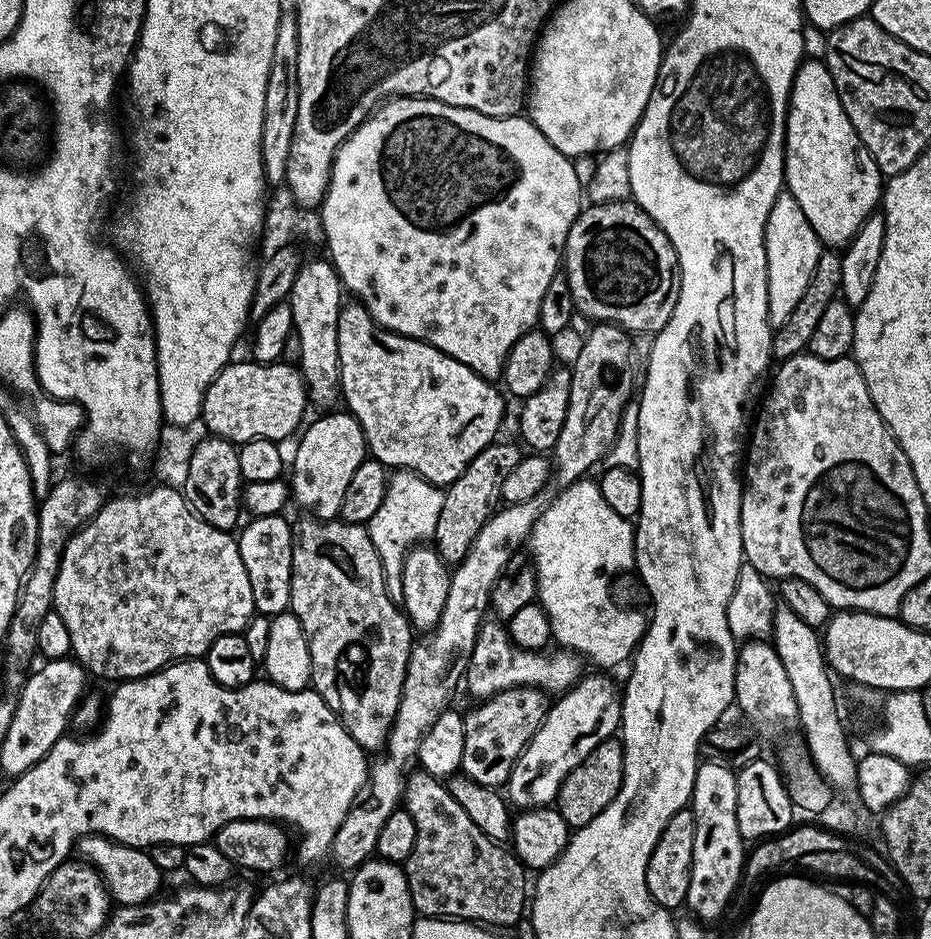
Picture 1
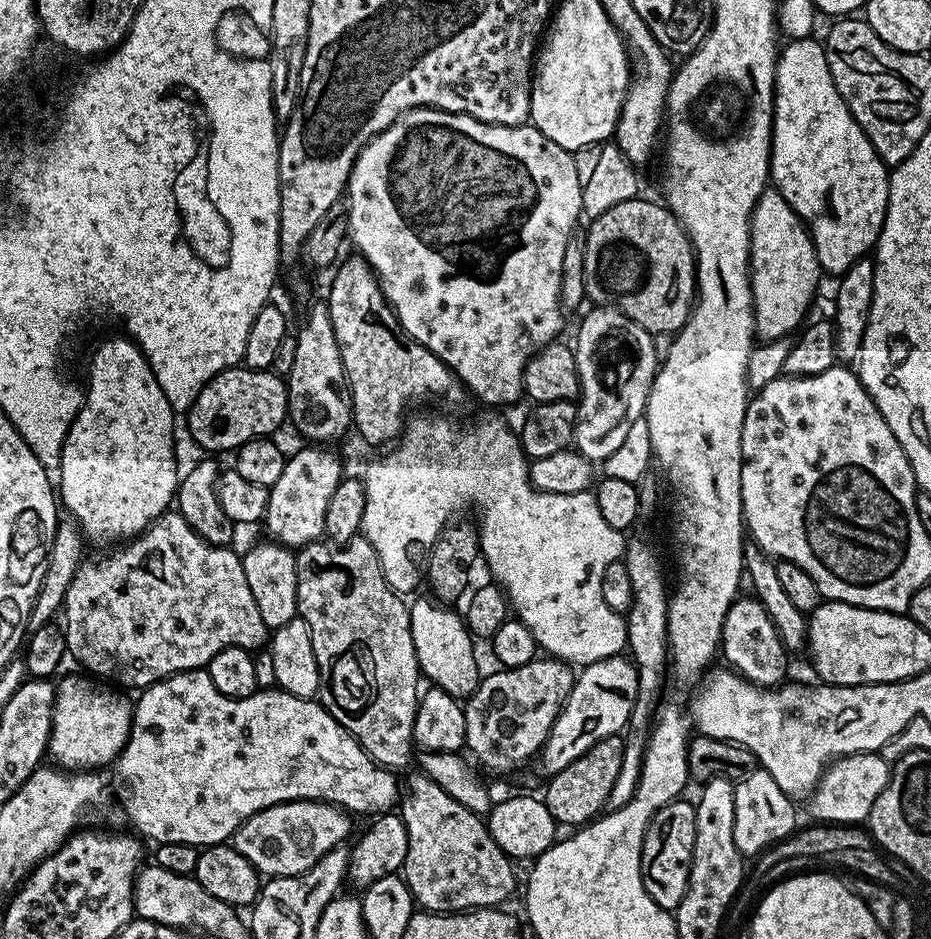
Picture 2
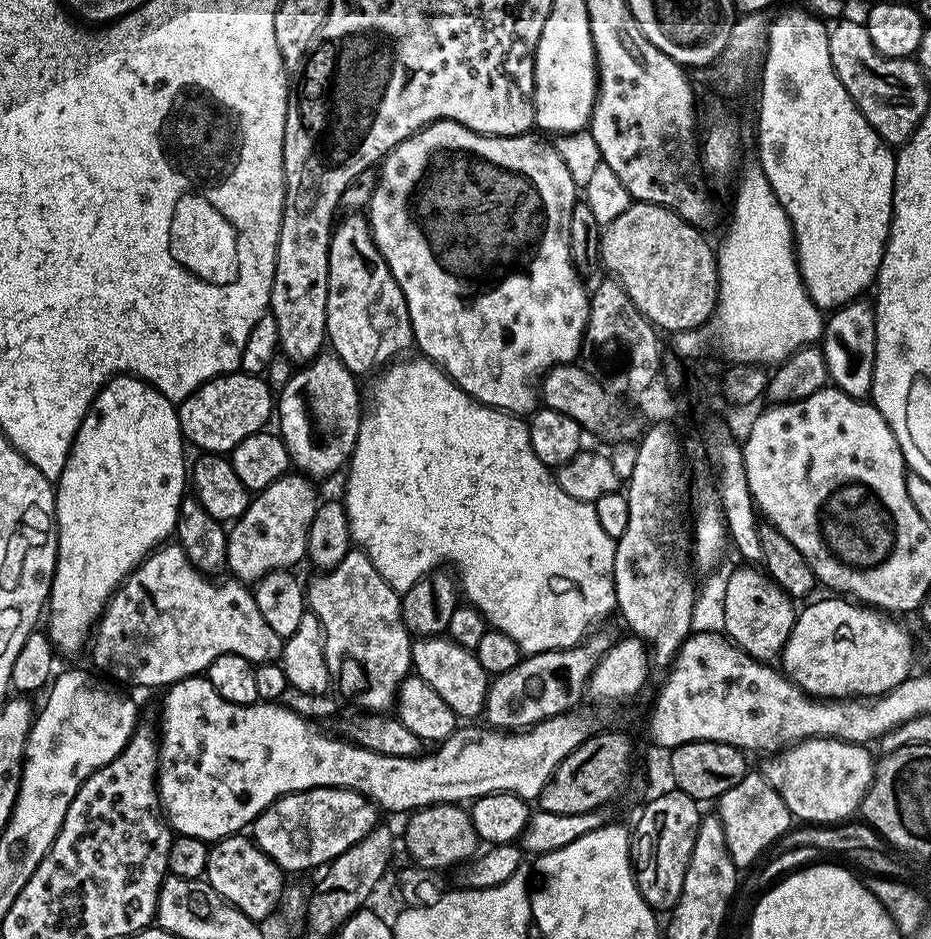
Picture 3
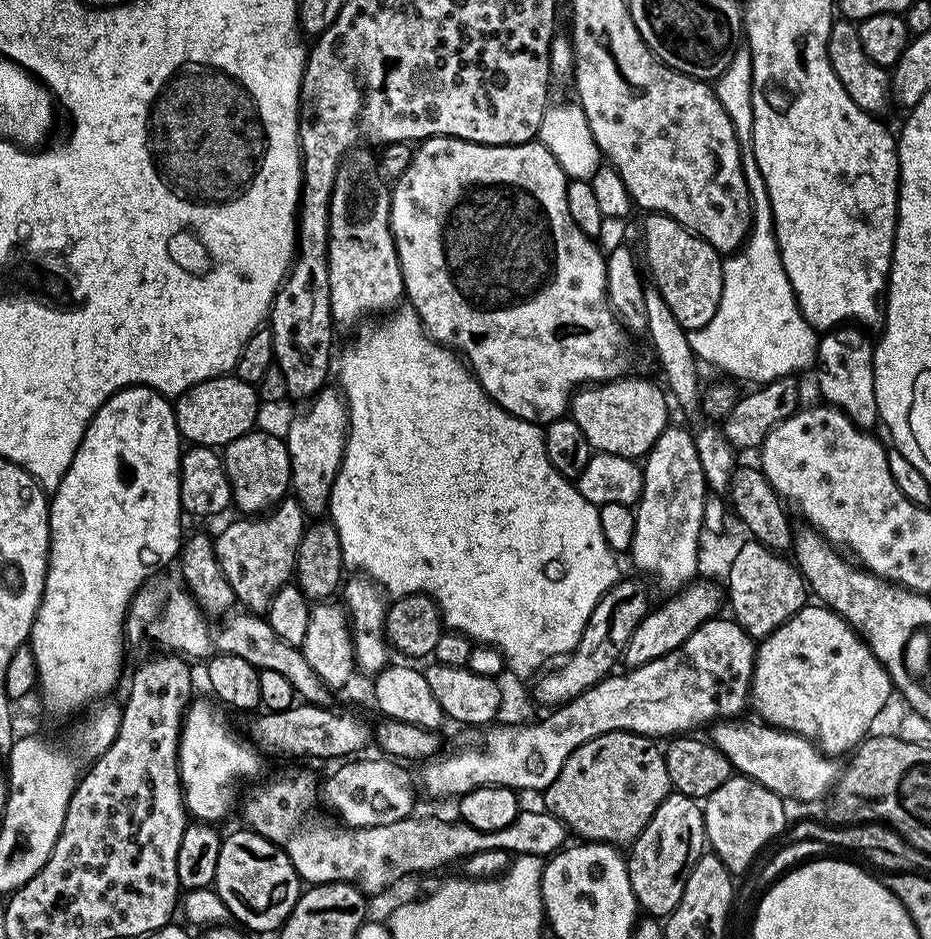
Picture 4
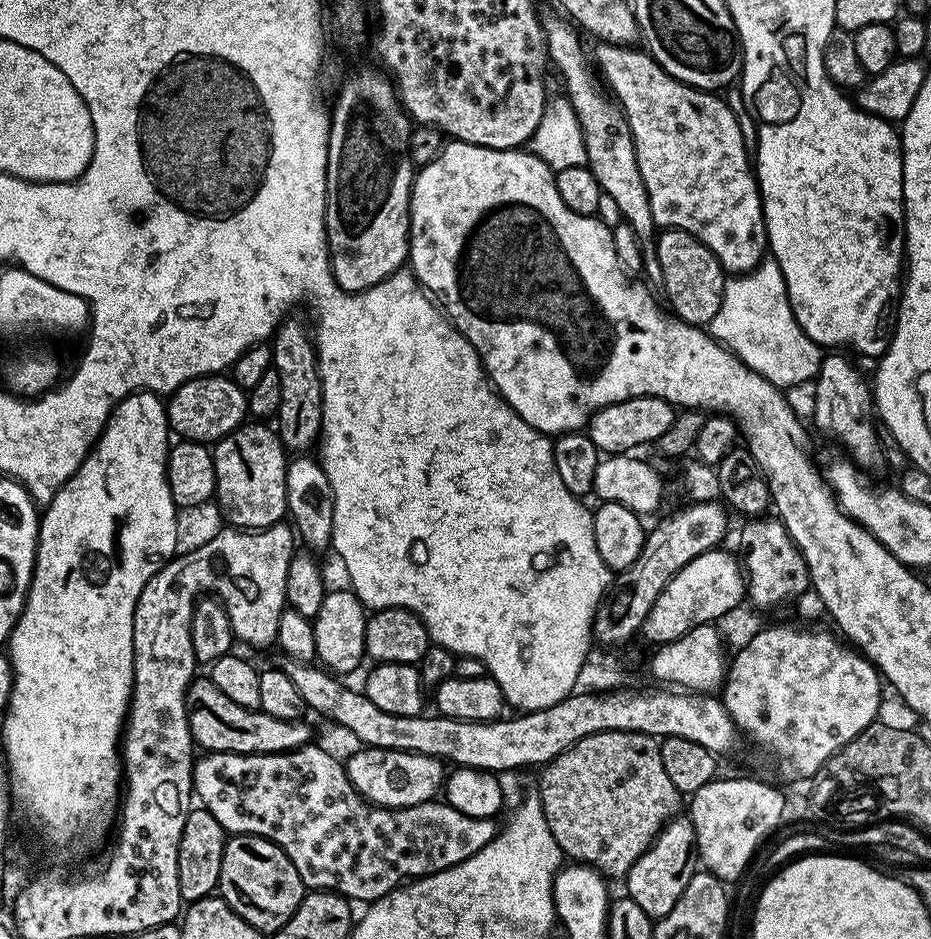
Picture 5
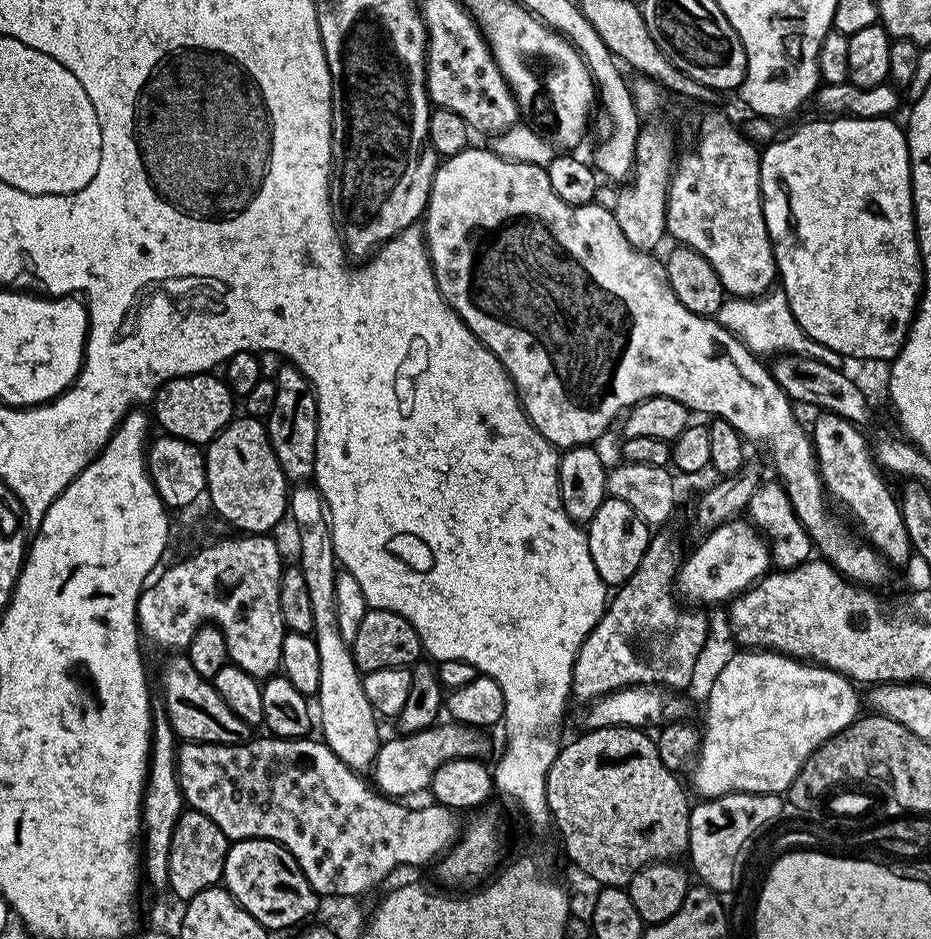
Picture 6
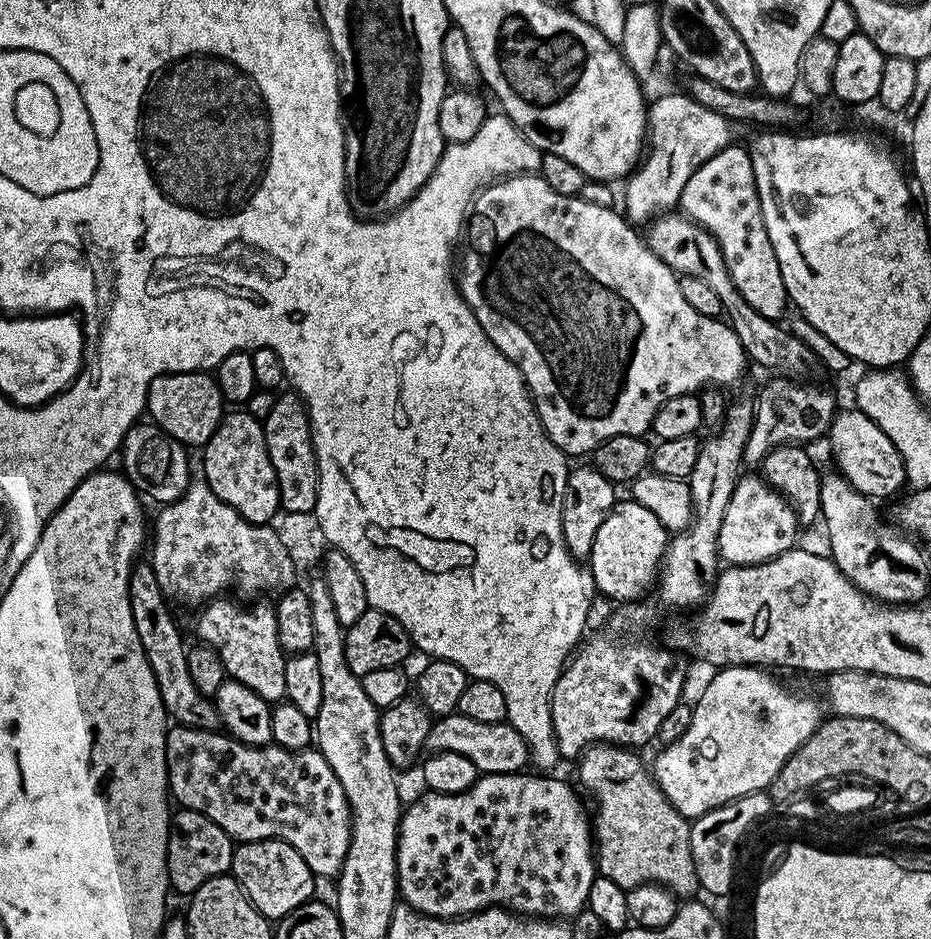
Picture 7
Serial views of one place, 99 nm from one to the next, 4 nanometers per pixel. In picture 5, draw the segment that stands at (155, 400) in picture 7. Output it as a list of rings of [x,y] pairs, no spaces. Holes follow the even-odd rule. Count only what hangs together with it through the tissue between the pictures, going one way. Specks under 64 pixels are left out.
[[[224,374],[200,376],[197,380],[188,380],[171,393],[166,400],[168,427],[177,437],[201,442],[215,442],[229,436],[234,429],[245,423],[248,412],[248,400],[245,389],[239,388]]]

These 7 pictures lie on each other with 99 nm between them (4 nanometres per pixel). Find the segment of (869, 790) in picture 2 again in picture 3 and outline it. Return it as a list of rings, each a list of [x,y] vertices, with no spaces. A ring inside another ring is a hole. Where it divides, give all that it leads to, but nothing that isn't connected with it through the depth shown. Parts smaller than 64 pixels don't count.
[[[815,736],[809,740],[799,740],[769,755],[762,768],[762,775],[778,790],[782,802],[786,802],[788,811],[797,821],[810,824],[839,824],[857,815],[868,787],[872,785],[872,776],[876,773],[874,756],[862,744],[851,744],[848,740],[831,740],[828,736]]]

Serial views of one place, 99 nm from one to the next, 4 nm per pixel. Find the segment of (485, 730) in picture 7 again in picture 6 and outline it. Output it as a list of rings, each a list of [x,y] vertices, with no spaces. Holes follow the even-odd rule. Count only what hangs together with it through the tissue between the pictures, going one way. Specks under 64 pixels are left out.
[[[437,722],[421,732],[396,734],[393,740],[385,739],[380,745],[376,760],[370,769],[371,779],[375,787],[389,798],[408,798],[431,785],[438,766],[451,760],[470,760],[487,757],[492,744],[485,733],[478,728],[470,728],[467,724],[455,722]]]

